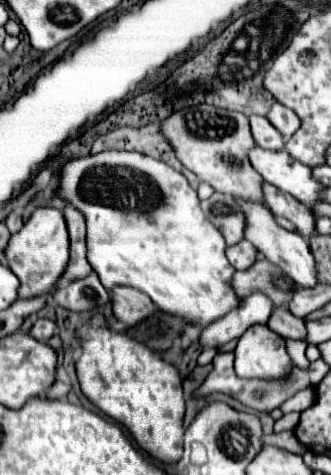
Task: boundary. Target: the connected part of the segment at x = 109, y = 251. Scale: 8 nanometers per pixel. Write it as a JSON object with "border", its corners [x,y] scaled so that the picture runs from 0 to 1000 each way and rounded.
{"border":[[[326,316],[211,337],[187,358],[181,408],[260,455],[266,552],[326,615],[350,602],[411,606],[447,619],[489,657],[532,661],[604,691],[622,691],[719,644],[725,632],[701,602],[713,564],[695,560],[677,535],[683,509],[665,484],[616,459],[592,400],[580,400],[550,362],[423,320]]]}

